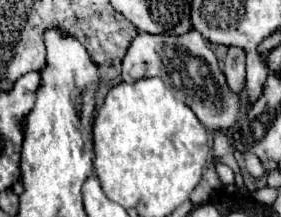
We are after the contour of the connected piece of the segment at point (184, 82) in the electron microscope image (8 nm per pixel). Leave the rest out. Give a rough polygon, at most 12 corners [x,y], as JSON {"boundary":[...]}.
{"boundary":[[197,30],[137,34],[123,80],[171,80],[205,128],[235,126],[229,92]]}

